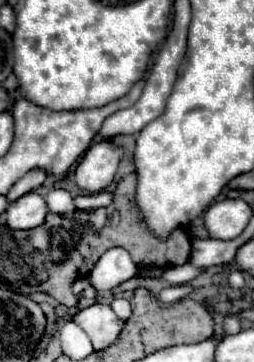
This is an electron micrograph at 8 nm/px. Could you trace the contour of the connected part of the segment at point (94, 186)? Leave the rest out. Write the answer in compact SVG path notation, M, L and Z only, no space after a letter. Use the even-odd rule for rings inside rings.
M111 141L91 145L75 169L75 183L81 191L99 193L113 181L123 157L123 149Z

